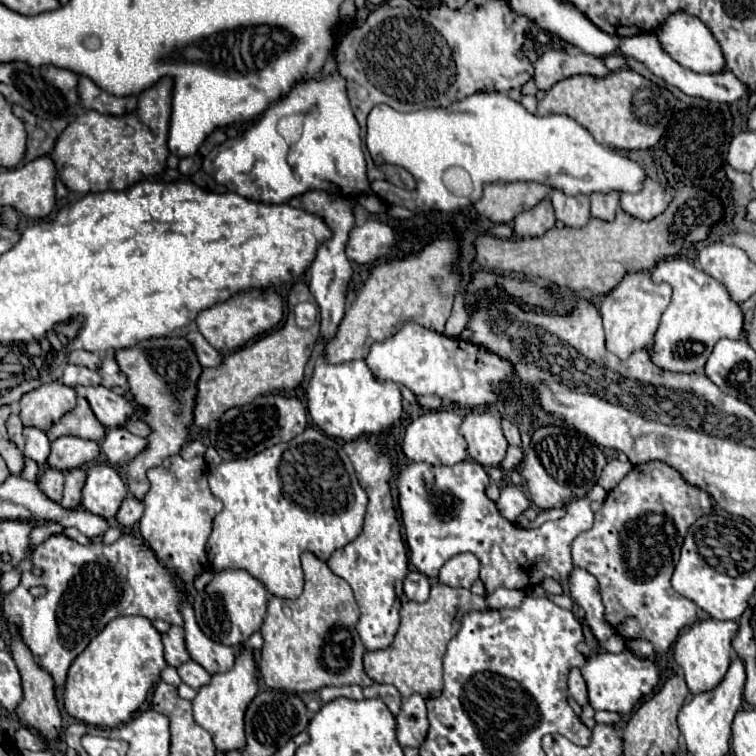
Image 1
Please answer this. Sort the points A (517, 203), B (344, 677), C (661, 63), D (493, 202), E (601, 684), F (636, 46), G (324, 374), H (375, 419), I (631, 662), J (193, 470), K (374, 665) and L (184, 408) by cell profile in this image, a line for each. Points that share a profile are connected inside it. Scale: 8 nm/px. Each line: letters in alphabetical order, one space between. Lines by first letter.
A D
B
C F
E I
G H
J
K
L

